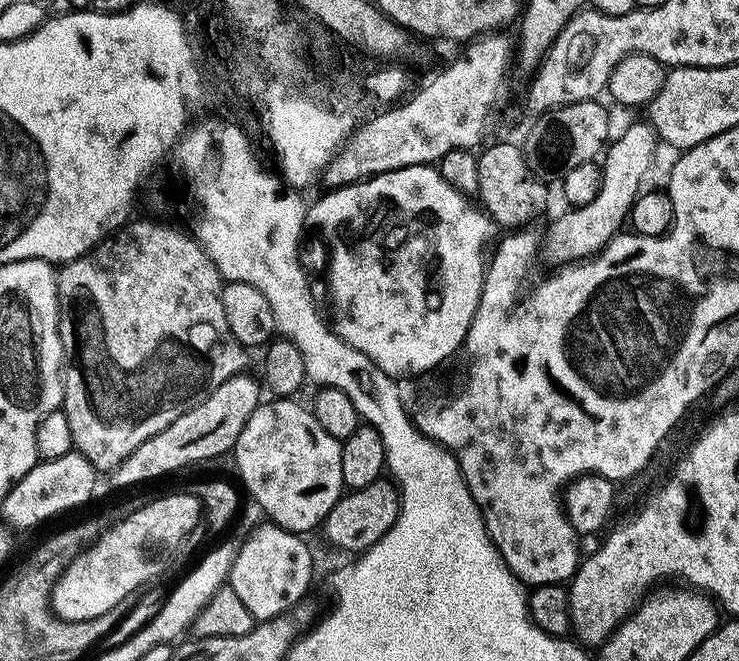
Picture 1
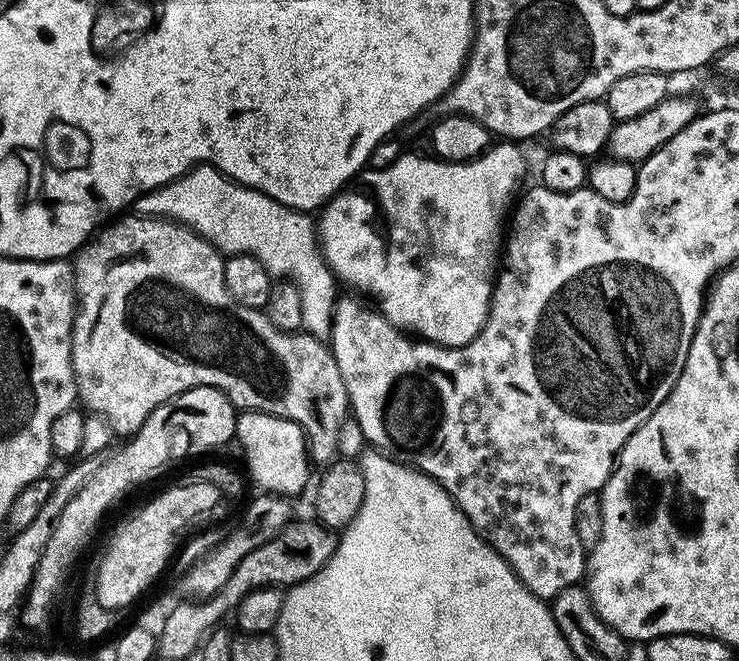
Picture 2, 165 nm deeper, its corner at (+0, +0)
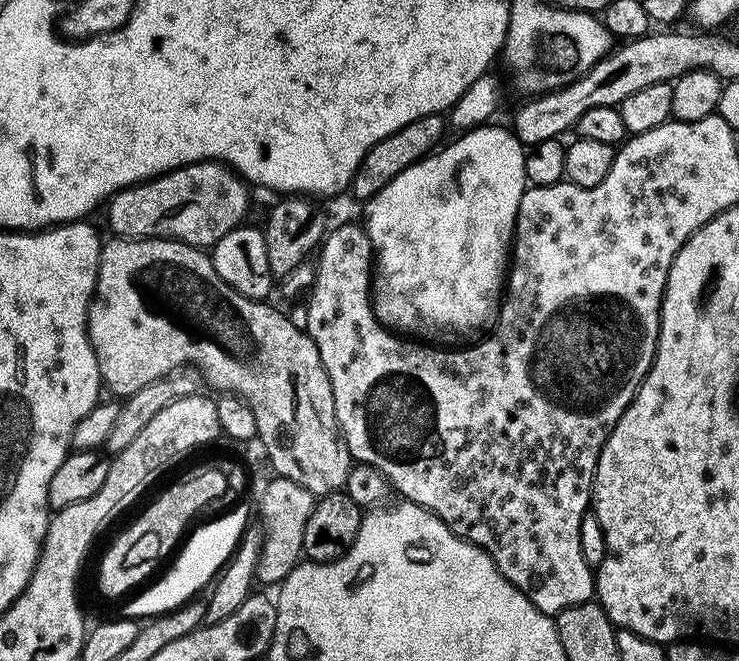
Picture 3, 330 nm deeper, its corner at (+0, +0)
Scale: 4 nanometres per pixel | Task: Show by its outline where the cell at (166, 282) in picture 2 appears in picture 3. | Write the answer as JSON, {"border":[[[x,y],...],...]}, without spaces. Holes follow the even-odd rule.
{"border":[[[112,238],[112,241],[103,245],[100,253],[100,277],[96,286],[96,295],[88,309],[88,339],[92,341],[92,348],[96,351],[98,366],[100,367],[100,379],[116,392],[117,397],[129,398],[138,394],[139,391],[146,390],[148,386],[160,381],[166,381],[179,368],[184,368],[189,364],[192,368],[197,368],[202,375],[208,379],[208,384],[212,388],[217,388],[220,394],[231,394],[248,405],[250,410],[256,415],[257,430],[259,432],[259,443],[264,443],[264,448],[268,451],[268,460],[272,463],[272,468],[277,477],[281,480],[298,482],[310,494],[317,498],[333,496],[336,492],[344,492],[348,486],[348,479],[354,467],[354,461],[350,450],[344,441],[344,435],[340,433],[340,423],[336,417],[336,406],[334,404],[334,386],[330,386],[330,378],[324,369],[322,354],[318,353],[318,346],[313,342],[311,336],[303,327],[300,328],[292,320],[287,320],[280,312],[275,312],[274,307],[265,304],[263,308],[248,308],[248,324],[240,320],[240,316],[232,316],[228,308],[224,308],[224,300],[220,300],[220,292],[212,288],[212,272],[208,272],[208,263],[212,261],[211,255],[207,251],[191,248],[181,240],[133,240],[131,238]]]}

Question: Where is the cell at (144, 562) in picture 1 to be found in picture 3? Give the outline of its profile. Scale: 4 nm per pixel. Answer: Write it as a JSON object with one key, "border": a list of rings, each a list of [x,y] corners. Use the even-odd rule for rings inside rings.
{"border":[[[208,466],[205,472],[200,472],[197,476],[192,476],[189,480],[184,480],[181,484],[176,484],[173,488],[166,489],[113,542],[112,549],[105,554],[104,561],[100,564],[101,590],[108,596],[125,595],[124,597],[127,597],[129,593],[139,589],[145,582],[151,581],[157,575],[156,567],[164,559],[167,561],[177,551],[181,541],[185,539],[186,533],[189,531],[188,523],[195,518],[196,512],[210,507],[215,500],[220,500],[223,496],[227,497],[228,495],[229,491],[226,478],[222,478],[222,474],[215,466]],[[131,588],[136,589],[131,590]]]}

